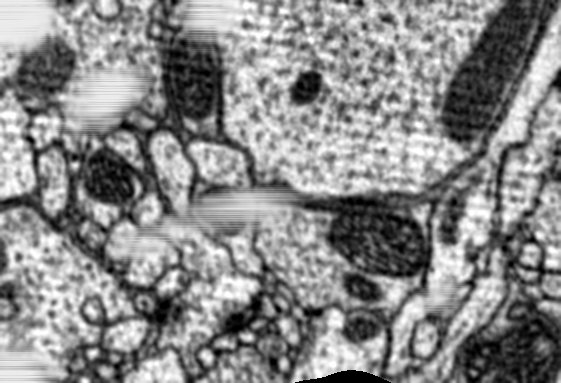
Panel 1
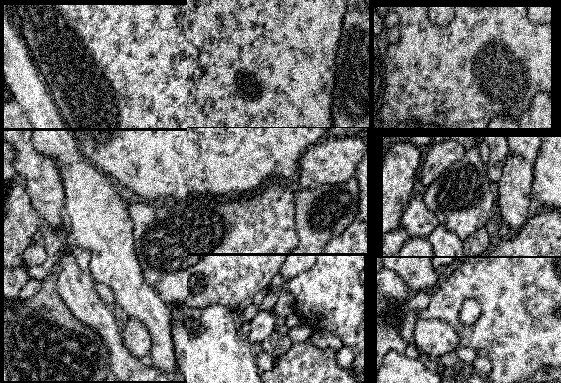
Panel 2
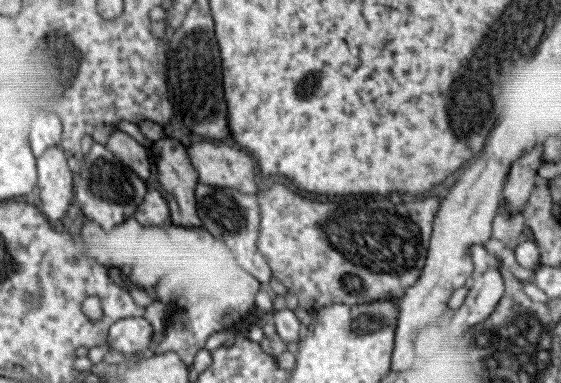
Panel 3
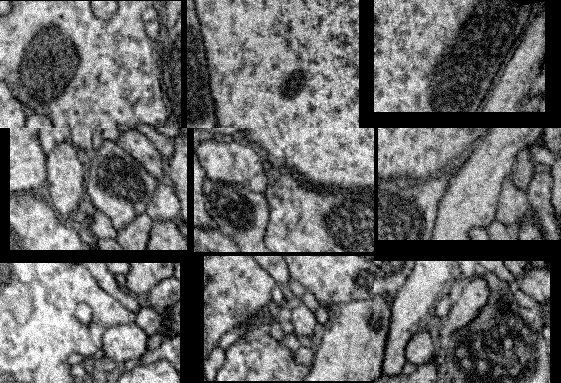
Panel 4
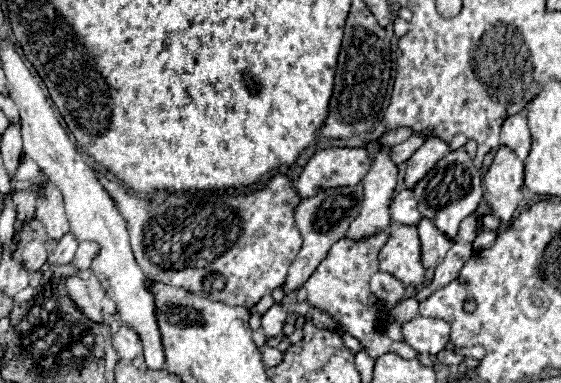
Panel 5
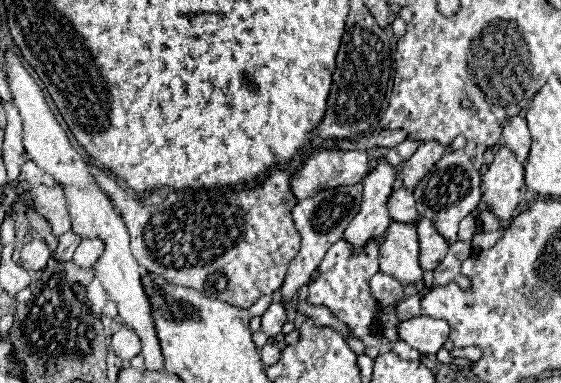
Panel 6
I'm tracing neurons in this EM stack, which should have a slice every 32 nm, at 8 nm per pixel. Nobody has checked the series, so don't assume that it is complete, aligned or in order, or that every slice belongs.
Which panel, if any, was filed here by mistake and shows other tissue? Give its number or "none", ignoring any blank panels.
none

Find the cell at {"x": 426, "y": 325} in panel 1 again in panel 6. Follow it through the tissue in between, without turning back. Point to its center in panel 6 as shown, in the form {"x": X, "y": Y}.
{"x": 125, "y": 344}

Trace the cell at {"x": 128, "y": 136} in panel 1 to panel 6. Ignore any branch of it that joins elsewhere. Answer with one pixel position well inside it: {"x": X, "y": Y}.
{"x": 421, "y": 162}

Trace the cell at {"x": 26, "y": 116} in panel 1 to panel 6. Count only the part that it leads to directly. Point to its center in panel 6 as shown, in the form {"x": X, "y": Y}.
{"x": 560, "y": 128}

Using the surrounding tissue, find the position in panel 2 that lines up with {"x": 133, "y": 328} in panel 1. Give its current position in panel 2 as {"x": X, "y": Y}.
{"x": 429, "y": 330}

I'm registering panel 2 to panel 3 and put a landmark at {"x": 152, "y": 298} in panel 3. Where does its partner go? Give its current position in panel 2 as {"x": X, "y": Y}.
{"x": 410, "y": 300}

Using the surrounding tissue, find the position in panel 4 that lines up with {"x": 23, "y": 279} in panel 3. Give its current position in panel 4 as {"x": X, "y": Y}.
{"x": 15, "y": 286}

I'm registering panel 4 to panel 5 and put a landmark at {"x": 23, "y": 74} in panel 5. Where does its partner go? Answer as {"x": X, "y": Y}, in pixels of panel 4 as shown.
{"x": 520, "y": 58}

